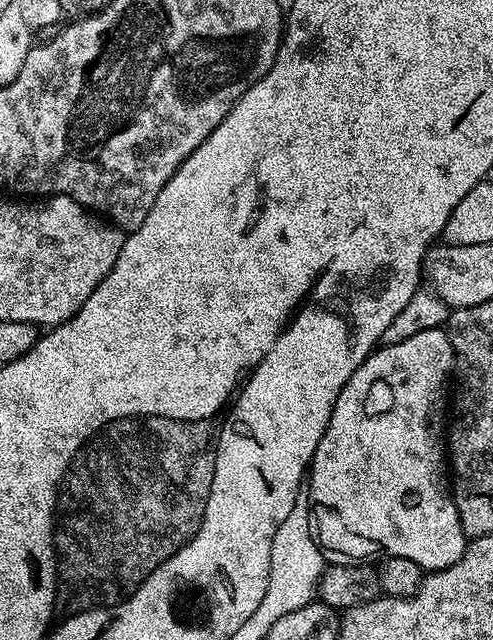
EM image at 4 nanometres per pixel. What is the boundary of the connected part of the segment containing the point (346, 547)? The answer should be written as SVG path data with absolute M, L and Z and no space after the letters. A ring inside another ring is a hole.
M434 327L425 329L425 333L417 333L414 337L405 337L405 341L380 346L355 370L353 377L349 377L349 381L343 386L333 405L329 425L311 459L309 468L311 488L306 488L305 491L307 498L311 500L311 525L316 540L324 552L331 554L332 551L333 554L339 555L335 557L346 557L351 561L371 561L374 555L409 557L409 561L413 561L427 573L449 569L457 561L461 561L469 537L463 532L459 510L454 498L449 494L449 455L445 450L445 423L443 427L443 410L447 407L447 382L453 379L455 370L455 350L451 339L443 327Z

